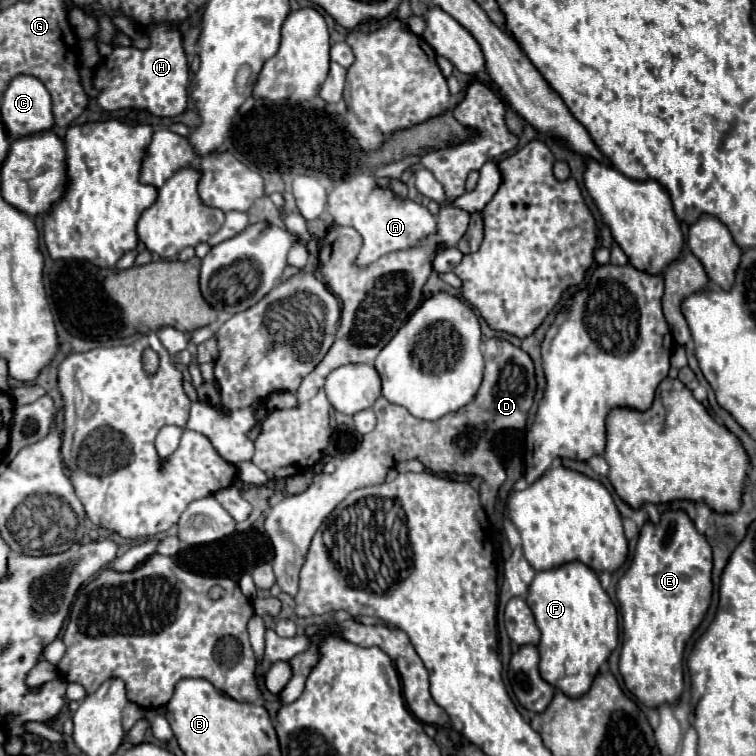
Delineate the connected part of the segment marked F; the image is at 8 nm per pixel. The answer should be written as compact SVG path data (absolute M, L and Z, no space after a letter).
M579 560L539 570L529 586L527 604L541 630L537 644L541 678L561 688L567 696L585 694L619 642L617 608L601 588L597 572Z

